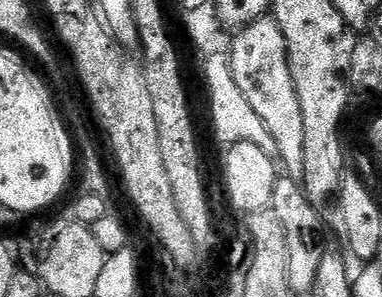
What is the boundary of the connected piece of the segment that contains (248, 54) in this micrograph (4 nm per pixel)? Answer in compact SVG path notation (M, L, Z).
M264 16L251 22L249 25L234 35L229 49L229 61L233 80L237 80L237 88L241 88L241 96L249 100L249 108L265 120L265 126L269 132L273 132L273 138L277 140L277 154L287 165L287 170L295 176L303 173L303 145L305 144L305 120L301 116L301 100L297 100L297 88L293 84L293 76L289 72L289 56L285 48L285 36L281 36L281 28L275 22L274 17Z

